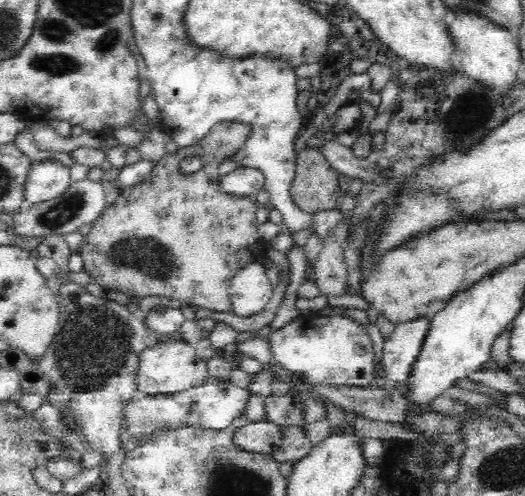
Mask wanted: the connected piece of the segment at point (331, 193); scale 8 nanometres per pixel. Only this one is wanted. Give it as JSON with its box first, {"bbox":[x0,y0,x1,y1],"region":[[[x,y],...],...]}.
{"bbox":[291,144,340,214],"region":[[[305,144],[297,156],[296,169],[291,184],[291,197],[295,204],[310,214],[333,209],[340,195],[338,172],[320,148]]]}

